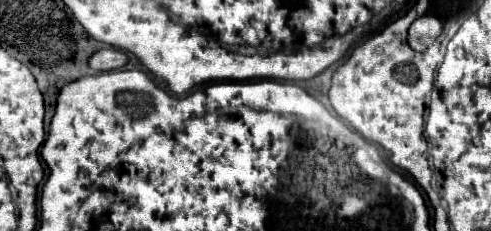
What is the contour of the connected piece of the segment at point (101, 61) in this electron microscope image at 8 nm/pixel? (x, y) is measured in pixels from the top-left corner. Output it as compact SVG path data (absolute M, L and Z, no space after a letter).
M101 49L97 51L91 59L89 59L89 65L95 69L95 71L113 71L113 69L121 69L123 65L127 63L127 55L119 49Z

